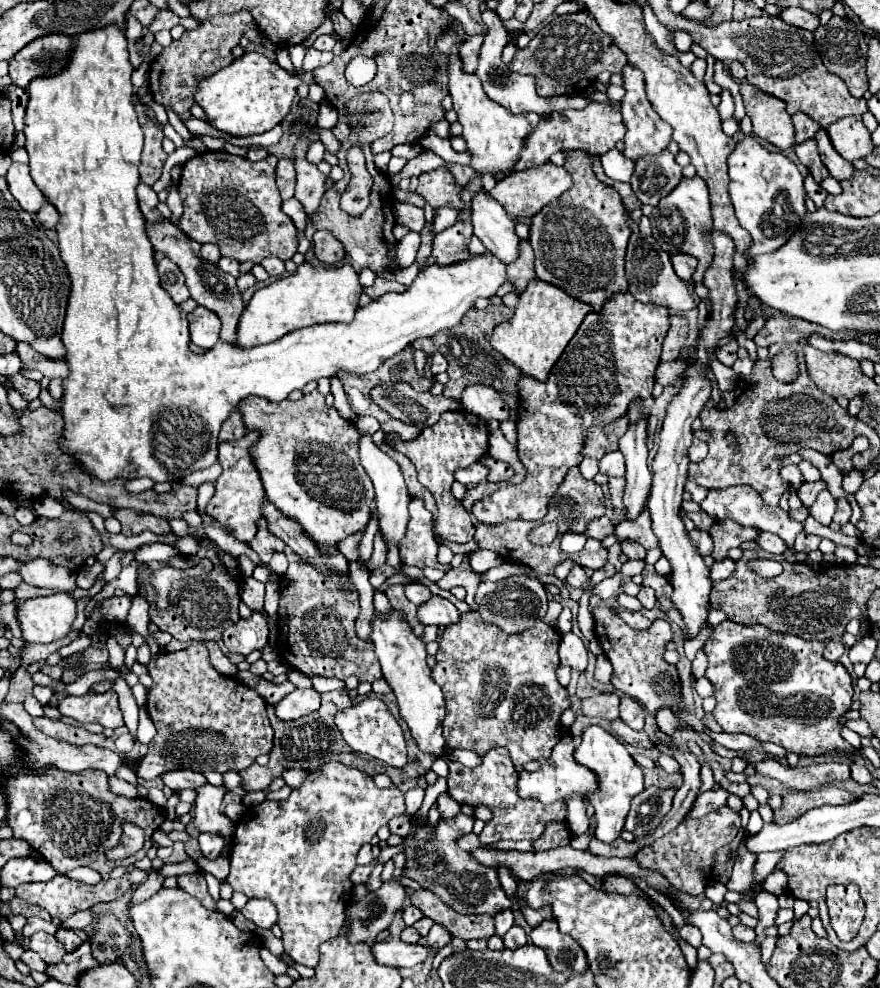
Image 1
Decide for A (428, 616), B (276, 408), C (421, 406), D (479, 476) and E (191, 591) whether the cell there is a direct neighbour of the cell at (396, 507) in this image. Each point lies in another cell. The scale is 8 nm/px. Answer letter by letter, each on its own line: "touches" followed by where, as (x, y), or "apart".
A: apart
B: touches (365, 472)
C: apart
D: apart
E: apart

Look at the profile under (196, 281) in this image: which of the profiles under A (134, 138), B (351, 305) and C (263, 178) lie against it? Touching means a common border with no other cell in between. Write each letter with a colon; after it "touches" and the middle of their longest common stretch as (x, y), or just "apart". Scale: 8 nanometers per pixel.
A: touches (148, 237)
B: touches (238, 322)
C: touches (188, 235)

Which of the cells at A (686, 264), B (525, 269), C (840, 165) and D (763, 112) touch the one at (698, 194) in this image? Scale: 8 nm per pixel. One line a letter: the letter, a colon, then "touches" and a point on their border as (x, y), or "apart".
A: touches (693, 256)
B: apart
C: apart
D: apart

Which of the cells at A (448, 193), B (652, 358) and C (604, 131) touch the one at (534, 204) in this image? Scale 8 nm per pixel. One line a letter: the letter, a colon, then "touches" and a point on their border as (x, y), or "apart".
A: apart
B: apart
C: touches (531, 167)

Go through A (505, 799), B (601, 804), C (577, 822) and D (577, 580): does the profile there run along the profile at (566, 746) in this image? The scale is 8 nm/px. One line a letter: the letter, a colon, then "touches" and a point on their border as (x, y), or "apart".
A: touches (532, 798)
B: touches (588, 769)
C: touches (572, 794)
D: apart

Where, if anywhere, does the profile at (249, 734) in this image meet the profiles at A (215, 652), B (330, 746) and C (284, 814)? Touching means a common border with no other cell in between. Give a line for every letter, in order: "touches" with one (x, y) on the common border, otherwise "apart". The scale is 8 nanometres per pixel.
A: touches (212, 666)
B: touches (272, 728)
C: apart

